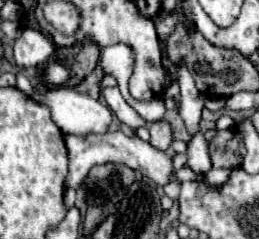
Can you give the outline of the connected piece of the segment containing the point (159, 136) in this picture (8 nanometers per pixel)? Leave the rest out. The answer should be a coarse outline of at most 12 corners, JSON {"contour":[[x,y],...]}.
{"contour":[[168,123],[150,125],[150,145],[166,151],[172,143]]}

